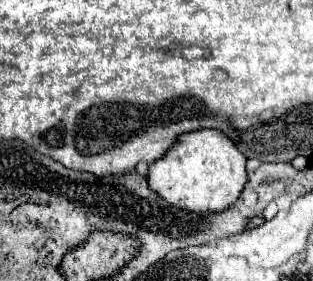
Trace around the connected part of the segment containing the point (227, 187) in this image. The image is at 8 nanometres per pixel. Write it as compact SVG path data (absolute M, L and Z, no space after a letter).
M198 129L180 135L176 143L150 165L148 171L148 183L152 191L156 191L160 197L168 201L176 201L176 207L186 209L186 211L196 211L196 213L206 213L206 211L222 211L230 207L242 193L246 185L246 157L238 151L238 147L232 143L232 139L218 129Z

